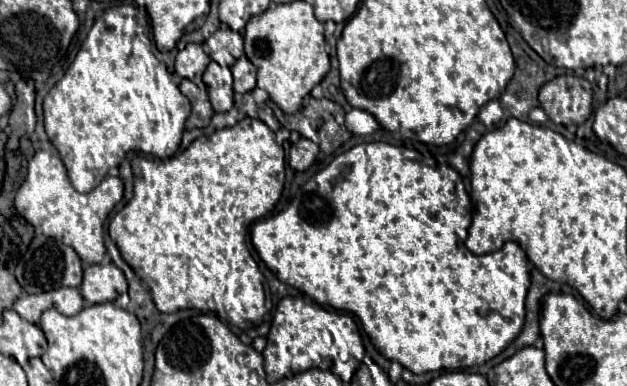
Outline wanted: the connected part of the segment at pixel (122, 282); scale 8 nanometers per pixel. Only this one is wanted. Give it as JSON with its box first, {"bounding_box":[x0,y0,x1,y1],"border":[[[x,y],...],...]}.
{"bounding_box":[80,264,128,304],"border":[[[92,264],[84,268],[84,282],[80,286],[80,294],[88,304],[114,302],[120,294],[127,291],[128,283],[124,272],[114,264]]]}

